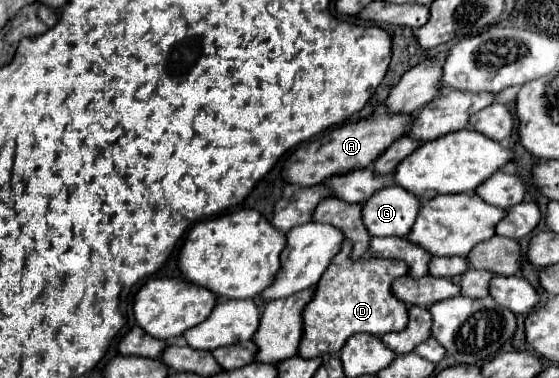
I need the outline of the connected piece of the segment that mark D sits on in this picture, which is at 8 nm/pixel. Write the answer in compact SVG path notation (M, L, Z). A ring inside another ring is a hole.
M345 239L343 249L333 259L331 267L319 281L317 293L313 301L303 311L303 339L299 345L299 355L303 359L313 357L337 357L343 349L345 341L355 333L373 333L385 335L391 331L401 331L409 323L407 305L401 303L393 291L391 283L409 273L409 265L403 259L373 259L363 257L353 261L351 259L353 243Z

